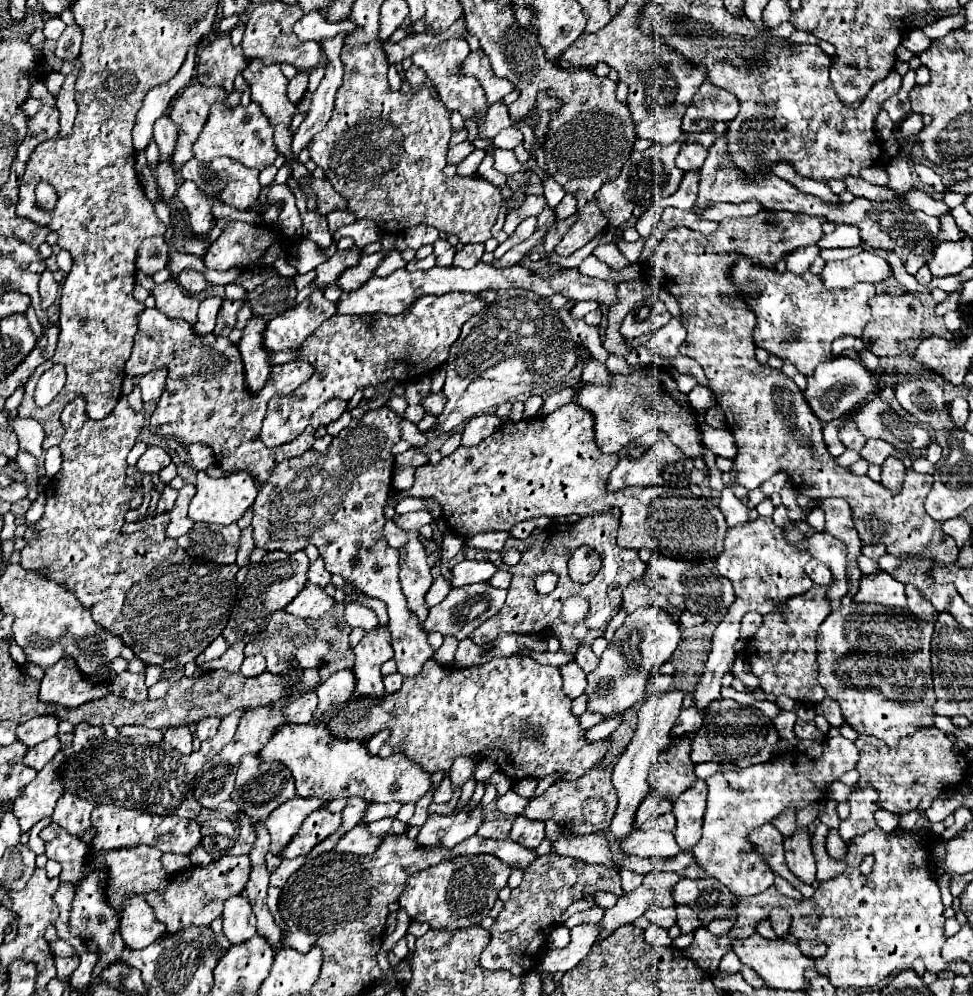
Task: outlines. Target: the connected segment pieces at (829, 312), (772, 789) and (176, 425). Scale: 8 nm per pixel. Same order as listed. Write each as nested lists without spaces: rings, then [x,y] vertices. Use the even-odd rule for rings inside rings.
[[[741,258],[733,270],[729,270],[729,280],[737,290],[741,290],[741,298],[753,310],[757,318],[757,326],[753,330],[753,340],[759,348],[767,350],[769,354],[779,356],[781,360],[789,360],[801,374],[811,376],[815,366],[831,358],[831,342],[839,336],[861,336],[863,326],[869,322],[869,300],[875,296],[873,284],[855,284],[847,290],[825,290],[819,274],[805,272],[803,276],[791,274],[789,270],[779,274],[775,268],[761,268],[747,258]]]
[[[829,736],[823,742],[823,756],[819,760],[809,760],[801,752],[785,752],[773,758],[773,762],[755,764],[739,772],[717,772],[707,778],[709,796],[707,810],[703,818],[701,842],[693,848],[693,858],[701,870],[725,884],[735,896],[761,894],[773,884],[773,870],[765,866],[765,858],[753,850],[745,838],[749,830],[771,822],[783,808],[795,806],[797,810],[813,800],[825,798],[825,786],[837,780],[847,770],[855,768],[859,760],[859,750],[855,744],[843,736]]]
[[[147,308],[139,316],[139,330],[135,334],[133,352],[125,364],[125,372],[131,376],[143,376],[159,368],[167,370],[167,382],[165,392],[149,418],[149,430],[165,438],[175,438],[185,448],[195,442],[211,446],[216,462],[226,475],[237,470],[249,470],[259,482],[265,482],[281,460],[299,456],[313,446],[313,426],[307,426],[293,442],[285,446],[267,448],[259,440],[267,402],[273,396],[285,396],[299,388],[313,374],[313,366],[309,366],[309,362],[295,360],[271,366],[269,378],[261,392],[251,392],[245,382],[239,348],[231,344],[229,338],[221,338],[215,332],[201,336],[187,322],[169,320],[157,308]]]

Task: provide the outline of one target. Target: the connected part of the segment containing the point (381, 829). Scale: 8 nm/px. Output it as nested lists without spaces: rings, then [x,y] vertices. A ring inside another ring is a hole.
[[[381,818],[381,820],[375,820],[375,822],[367,824],[367,830],[369,830],[371,834],[383,836],[383,834],[387,834],[387,832],[391,830],[391,822],[393,822],[393,818]]]

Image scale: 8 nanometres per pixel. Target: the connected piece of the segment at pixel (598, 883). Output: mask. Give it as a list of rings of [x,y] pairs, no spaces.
[[[555,852],[539,856],[523,874],[523,882],[511,892],[511,898],[505,902],[505,908],[495,918],[495,924],[489,928],[491,942],[481,954],[481,966],[495,970],[505,968],[515,976],[523,976],[527,970],[539,964],[541,950],[545,948],[545,940],[553,930],[559,916],[565,912],[569,904],[581,900],[591,892],[613,892],[617,896],[623,894],[619,872],[599,864],[587,864],[577,858],[559,856]]]

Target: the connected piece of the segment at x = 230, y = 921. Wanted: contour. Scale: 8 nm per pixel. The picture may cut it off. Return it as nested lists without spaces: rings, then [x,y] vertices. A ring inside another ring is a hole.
[[[245,896],[229,898],[229,902],[225,902],[221,918],[223,918],[223,932],[231,940],[231,944],[247,942],[257,932],[253,910]]]

